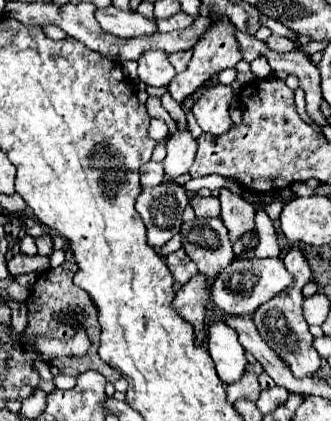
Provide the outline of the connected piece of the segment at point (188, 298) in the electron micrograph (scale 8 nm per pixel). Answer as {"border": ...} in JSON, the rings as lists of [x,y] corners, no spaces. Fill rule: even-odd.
{"border":[[[197,272],[189,282],[185,282],[183,286],[177,286],[177,294],[173,300],[173,308],[187,320],[193,324],[197,340],[203,342],[205,338],[205,304],[209,300],[209,280],[205,278],[205,274]]]}

